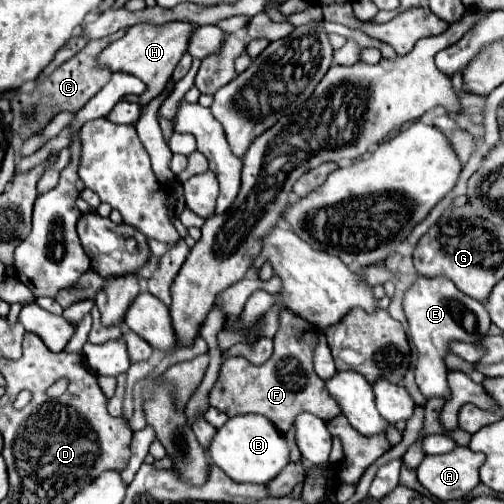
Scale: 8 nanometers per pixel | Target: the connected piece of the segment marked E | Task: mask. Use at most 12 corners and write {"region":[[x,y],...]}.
{"region":[[419,277],[403,309],[415,381],[449,399],[449,343],[481,343],[483,303],[443,277]]}

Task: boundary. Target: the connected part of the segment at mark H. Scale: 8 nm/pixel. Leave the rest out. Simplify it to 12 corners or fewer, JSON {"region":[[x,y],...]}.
{"region":[[133,25],[105,47],[97,67],[163,91],[193,25]]}

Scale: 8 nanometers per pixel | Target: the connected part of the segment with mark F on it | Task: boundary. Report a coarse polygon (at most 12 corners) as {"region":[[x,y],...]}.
{"region":[[285,305],[273,355],[229,357],[209,401],[265,415],[285,433],[299,413],[341,413],[313,369],[321,331]]}

